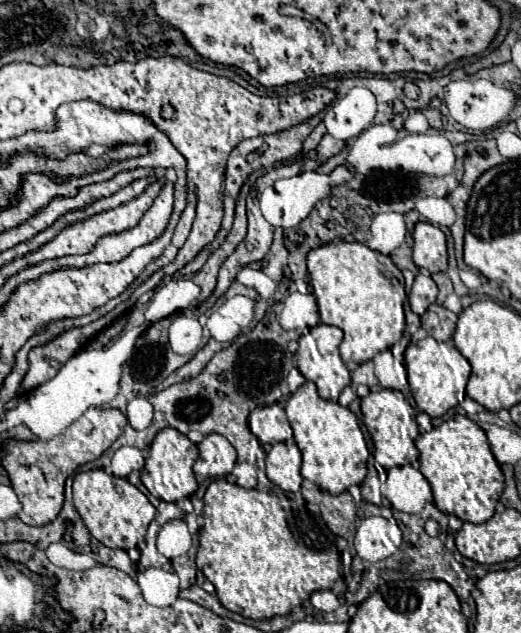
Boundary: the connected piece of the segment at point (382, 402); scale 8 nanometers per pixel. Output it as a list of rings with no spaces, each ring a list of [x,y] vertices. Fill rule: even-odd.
[[[386,388],[370,392],[366,398],[362,398],[362,414],[366,430],[374,442],[374,458],[378,464],[382,464],[384,470],[412,464],[418,460],[418,450],[414,446],[414,440],[420,434],[416,424],[416,412],[410,406],[410,402],[402,396],[402,392]]]

